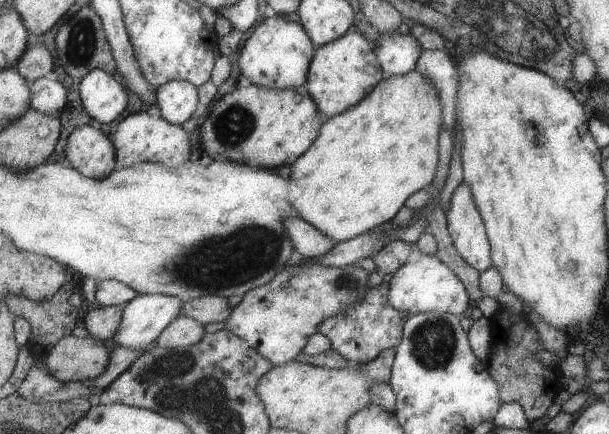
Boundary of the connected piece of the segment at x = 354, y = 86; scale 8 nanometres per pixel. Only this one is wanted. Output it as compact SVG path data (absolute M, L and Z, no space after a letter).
M348 32L345 36L317 47L308 74L308 91L328 119L348 111L359 104L381 80L381 68L371 41L361 32Z

